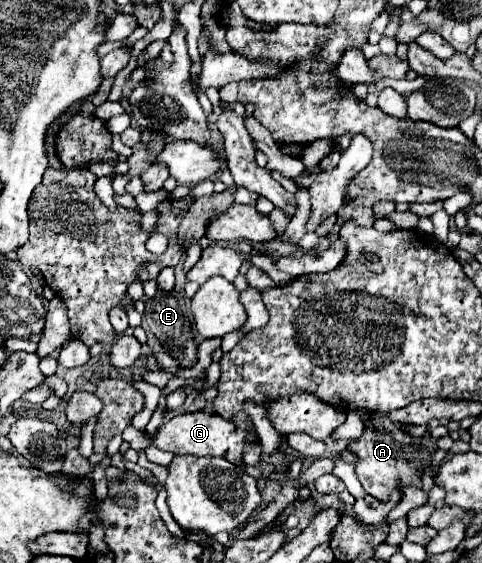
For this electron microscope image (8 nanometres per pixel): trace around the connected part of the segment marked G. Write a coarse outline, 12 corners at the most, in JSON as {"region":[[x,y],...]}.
{"region":[[212,412],[168,418],[156,440],[132,425],[122,438],[136,451],[224,456],[236,430]]}

